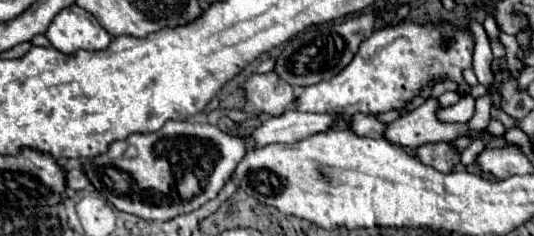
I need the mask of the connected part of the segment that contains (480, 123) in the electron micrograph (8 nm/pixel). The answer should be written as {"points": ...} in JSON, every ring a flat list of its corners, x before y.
{"points":[[489,93,485,97,479,97,477,105,475,105,475,115,469,121,469,127,473,127,475,131,483,131,487,127,487,123,491,121,491,107,492,99]]}

